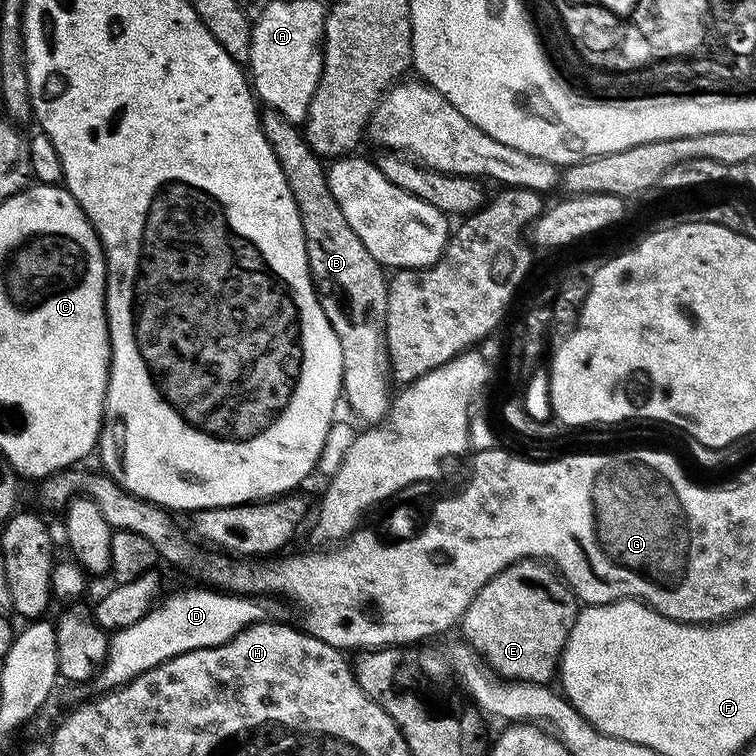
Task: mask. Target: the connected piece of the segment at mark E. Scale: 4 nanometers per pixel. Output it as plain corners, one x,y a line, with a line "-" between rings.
519,560
506,566
470,602
464,611
464,617
458,622
459,631
464,631
463,643
477,653
484,664
506,680
524,680
527,683
549,683
557,675
560,667
560,655
564,652
570,638
570,630
576,621
578,601
572,589
564,583
564,577
553,565
544,560

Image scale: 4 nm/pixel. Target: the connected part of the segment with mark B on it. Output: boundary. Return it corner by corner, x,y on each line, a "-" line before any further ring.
271,110
261,115
260,125
266,142
270,142
282,166
282,174
286,174
290,194
294,194
294,202
302,218
312,283
315,284
317,293
325,297
341,296
348,303
347,316
334,301
323,301
326,318
330,326
334,326
334,334
338,334
338,342
342,346
343,399
346,404
348,400
349,410
358,419
365,420
365,425
375,426
387,417
394,396
393,390
388,389
390,369
388,347
384,345
389,277
374,254
370,254
370,250
362,246
362,238
358,238
358,234
350,230
346,214
342,214
338,202
334,202
334,194
330,194
325,161
316,156
314,150
310,150
310,146
304,141
303,131
282,118
282,114

